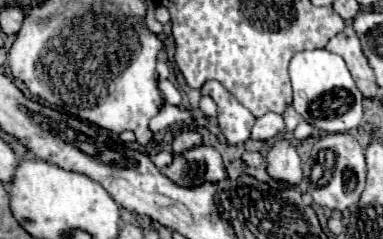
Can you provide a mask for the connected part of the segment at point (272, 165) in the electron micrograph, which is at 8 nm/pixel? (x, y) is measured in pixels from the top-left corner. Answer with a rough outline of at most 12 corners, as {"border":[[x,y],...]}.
{"border":[[288,140],[268,150],[266,172],[300,184],[302,162]]}

